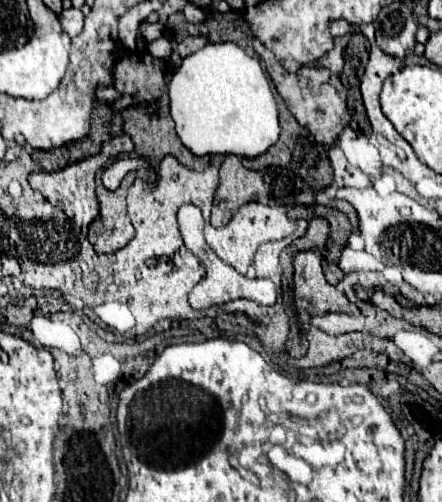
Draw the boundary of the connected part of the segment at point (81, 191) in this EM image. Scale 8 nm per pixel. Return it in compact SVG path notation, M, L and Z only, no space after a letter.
M127 134L115 136L111 142L103 144L103 150L97 156L91 156L83 162L71 164L63 170L57 172L37 172L29 176L29 184L33 186L33 190L39 190L53 206L61 208L77 226L87 226L89 222L93 222L99 214L99 206L97 206L97 198L95 198L95 174L97 170L109 166L117 156L121 156L123 152L131 152L133 150L133 142Z

